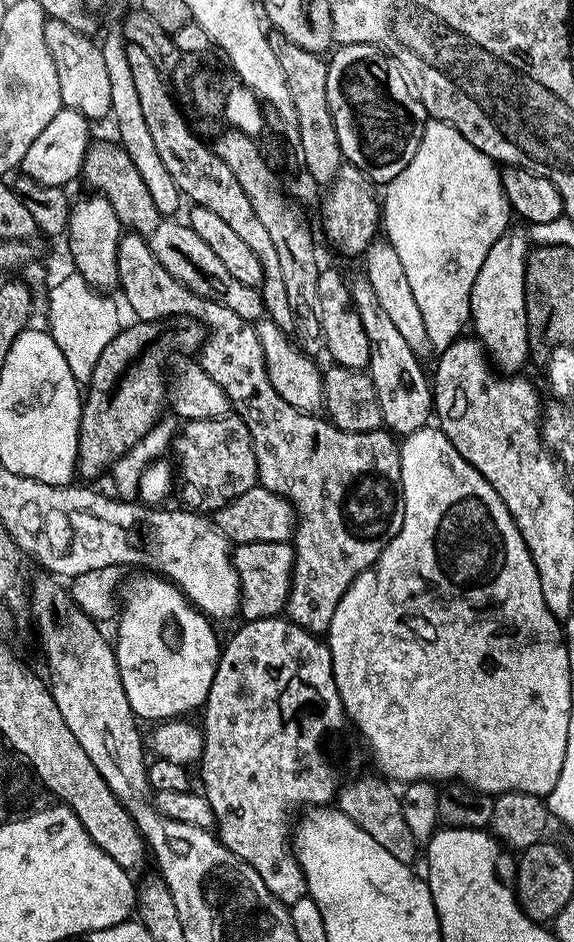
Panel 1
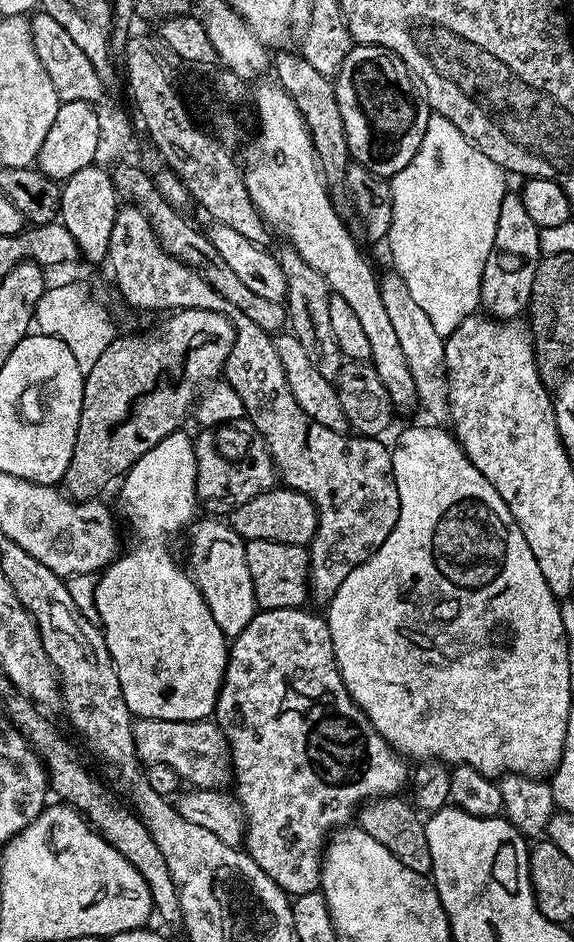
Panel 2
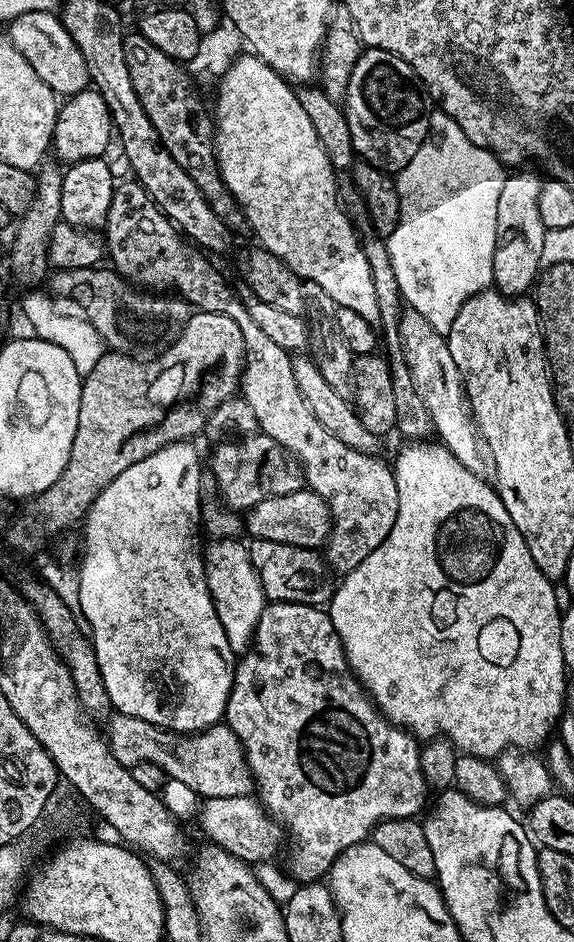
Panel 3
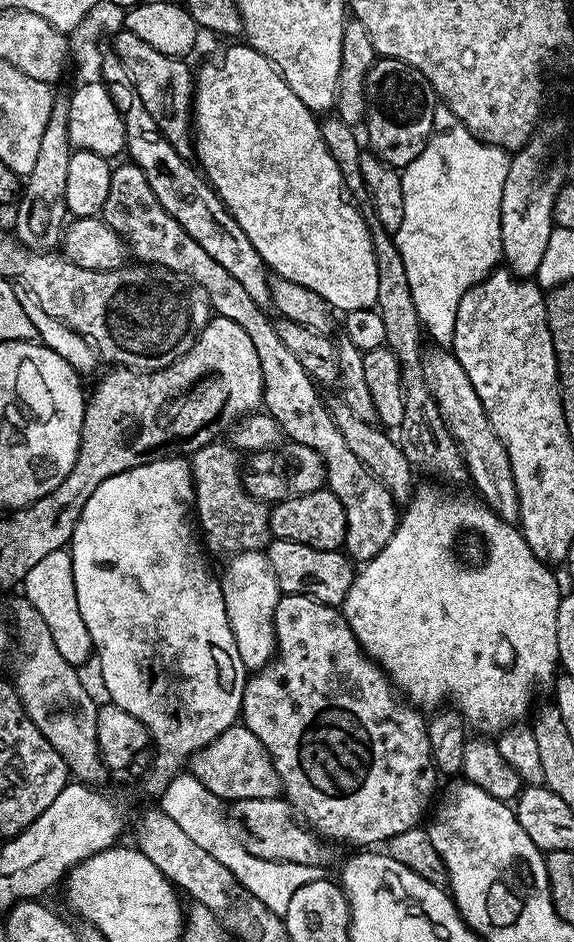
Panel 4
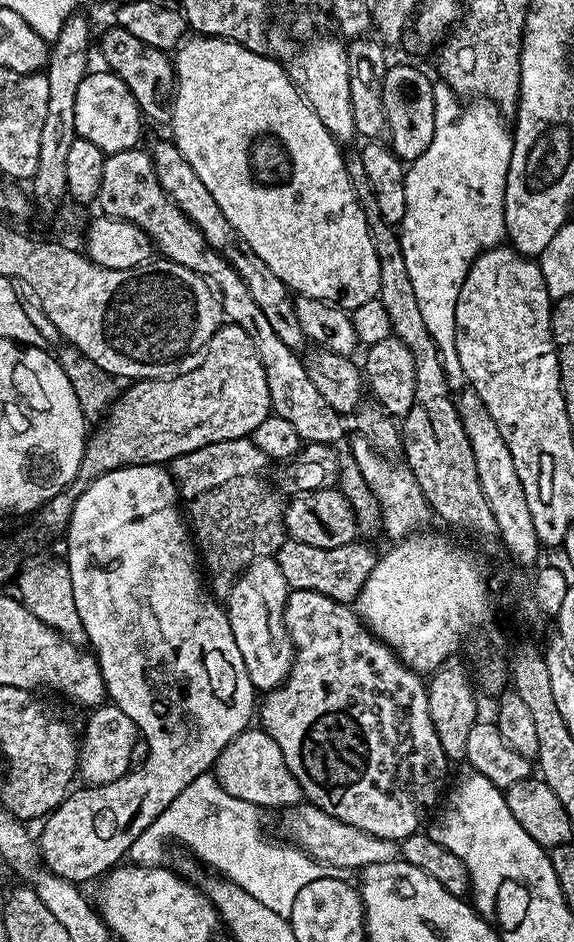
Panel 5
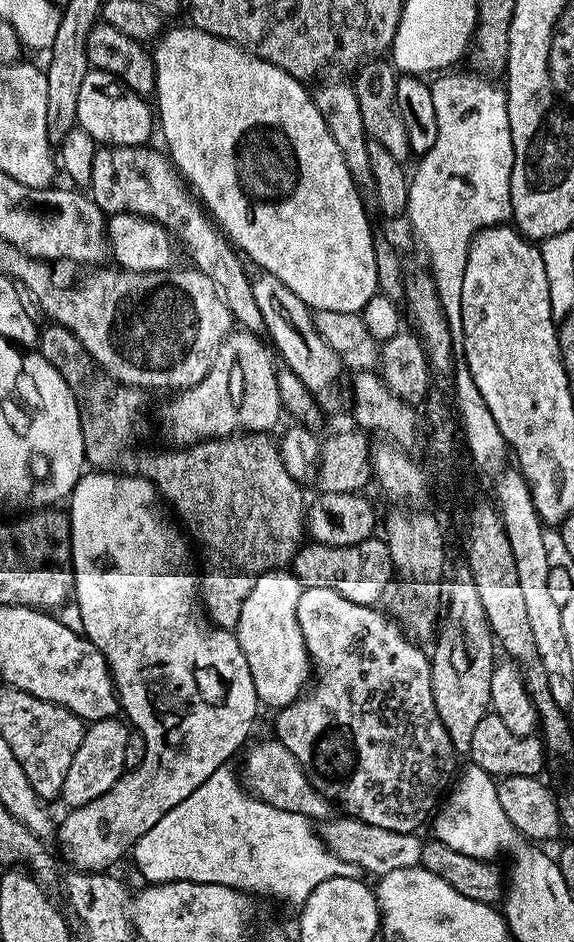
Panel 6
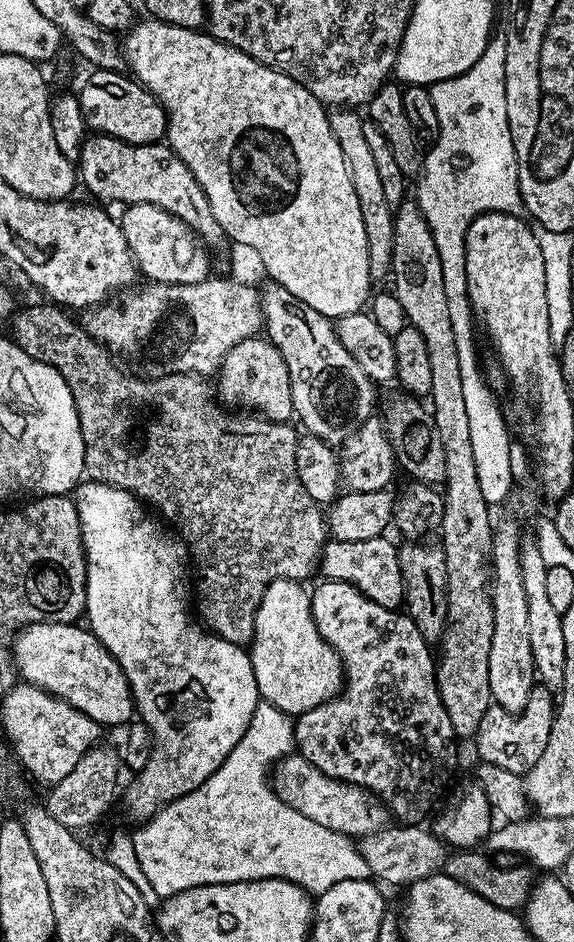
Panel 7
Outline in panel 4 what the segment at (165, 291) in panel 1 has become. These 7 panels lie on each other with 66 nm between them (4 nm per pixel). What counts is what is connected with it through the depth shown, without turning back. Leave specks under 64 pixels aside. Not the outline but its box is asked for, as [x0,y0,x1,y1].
[102,162,398,562]

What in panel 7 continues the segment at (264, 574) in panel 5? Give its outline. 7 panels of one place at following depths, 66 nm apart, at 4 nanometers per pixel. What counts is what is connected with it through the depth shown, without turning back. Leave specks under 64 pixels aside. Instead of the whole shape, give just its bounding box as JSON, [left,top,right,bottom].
[250,580,344,718]

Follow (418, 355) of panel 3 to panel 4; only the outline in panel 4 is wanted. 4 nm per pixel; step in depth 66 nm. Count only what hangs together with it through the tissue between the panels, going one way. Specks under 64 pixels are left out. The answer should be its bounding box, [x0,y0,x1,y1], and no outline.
[424,346,520,522]

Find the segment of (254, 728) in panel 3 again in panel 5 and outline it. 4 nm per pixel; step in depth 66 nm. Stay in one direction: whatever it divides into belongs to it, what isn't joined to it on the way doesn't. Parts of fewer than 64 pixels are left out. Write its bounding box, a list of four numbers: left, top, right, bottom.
[258,590,450,842]

